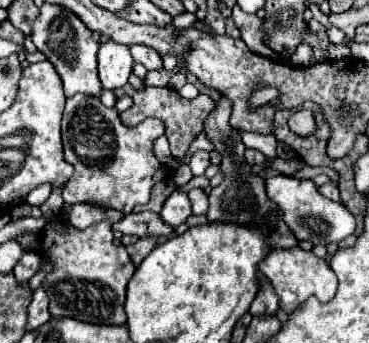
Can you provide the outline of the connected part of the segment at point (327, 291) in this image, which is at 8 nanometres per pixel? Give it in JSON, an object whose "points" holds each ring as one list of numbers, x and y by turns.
{"points":[[299,246,295,248,273,248,263,260,261,260,261,266,259,270,269,278,269,282,273,284,275,292,281,296,285,290,293,292,295,294,295,302,291,304,285,304,281,306,283,310,287,312,293,312,299,304,303,304,309,296,317,296,321,302,327,302,331,296,335,296,335,290,337,290,337,278,333,274,333,270,329,268,329,264,315,256,313,252,307,252,307,250,301,250]]}

